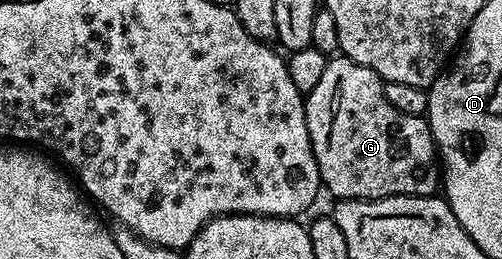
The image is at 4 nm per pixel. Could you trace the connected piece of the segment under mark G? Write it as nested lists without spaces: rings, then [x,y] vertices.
[[[347,57],[328,59],[326,73],[304,101],[306,129],[310,133],[310,145],[314,161],[318,165],[320,182],[325,192],[341,199],[385,199],[395,195],[437,194],[442,183],[442,171],[438,166],[438,152],[432,130],[424,115],[398,113],[390,101],[386,101],[385,80],[374,69]]]

